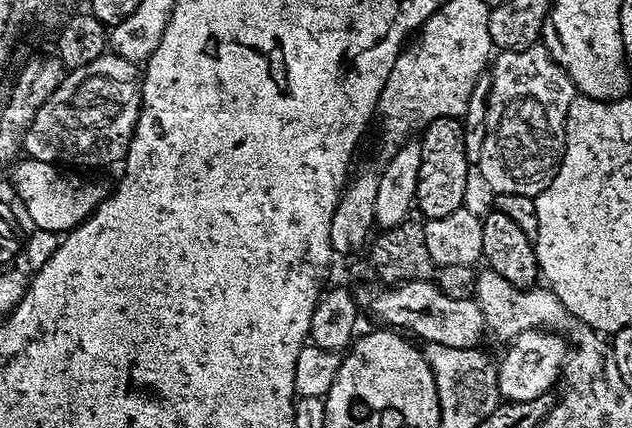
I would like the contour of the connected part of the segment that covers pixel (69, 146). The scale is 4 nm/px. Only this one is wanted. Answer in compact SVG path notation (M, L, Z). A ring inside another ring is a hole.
M102 54L99 58L95 58L91 62L87 62L87 66L79 66L78 68L66 71L63 82L59 82L59 90L55 90L55 94L51 94L51 98L47 98L47 102L43 102L43 106L39 106L39 114L35 114L35 118L31 122L31 126L25 132L23 148L32 159L42 160L48 164L56 164L58 166L72 166L77 170L89 170L85 168L101 168L104 164L113 164L124 161L129 143L133 141L133 131L137 125L137 119L141 113L141 82L139 79L138 65L133 64L129 60L124 60L122 56L112 54Z

